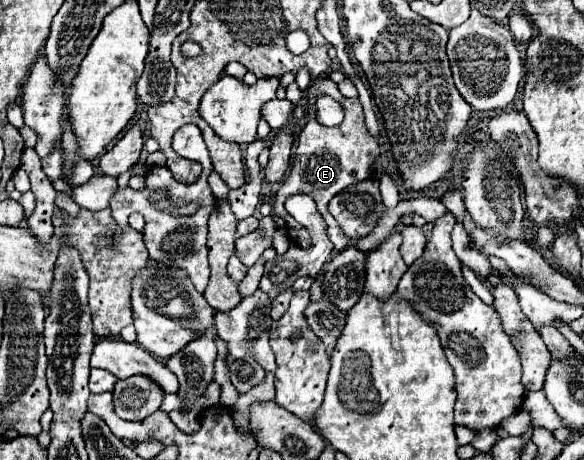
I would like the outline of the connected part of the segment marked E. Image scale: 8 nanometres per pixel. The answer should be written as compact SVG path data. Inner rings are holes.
M318 78L314 80L314 84L306 90L306 98L308 98L308 108L306 108L306 126L298 136L298 148L296 148L296 158L290 170L290 176L286 178L286 198L292 194L308 194L316 204L320 214L324 216L326 224L328 224L328 232L330 232L330 240L334 244L334 250L340 252L344 248L348 248L352 244L352 240L340 230L338 222L332 220L330 212L328 212L328 202L342 192L346 186L352 186L356 182L362 182L366 178L372 176L372 164L376 160L378 152L378 142L374 136L370 136L366 124L364 124L364 114L362 114L362 106L356 98L344 98L336 86L336 82L328 80L328 78ZM320 94L328 94L334 100L338 100L344 106L344 122L340 126L334 128L326 128L322 124L318 124L316 120L316 96Z

